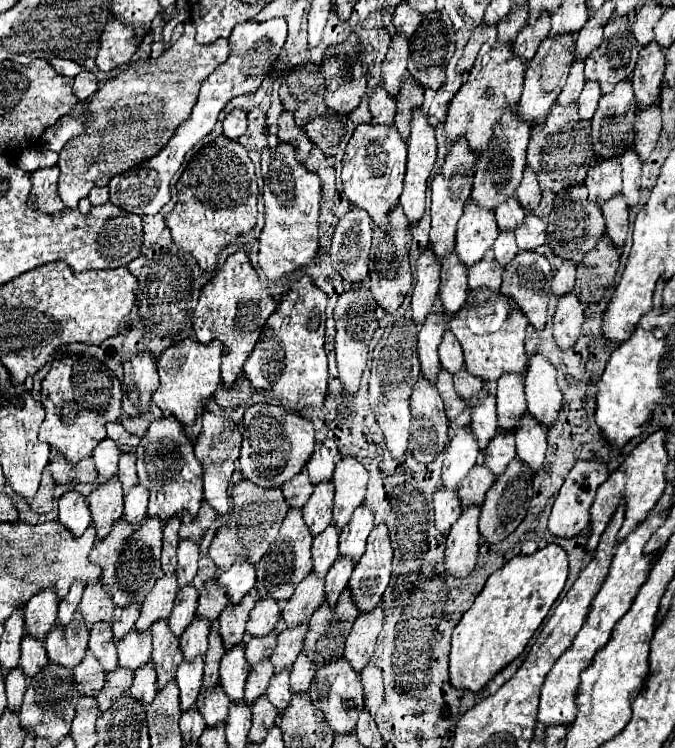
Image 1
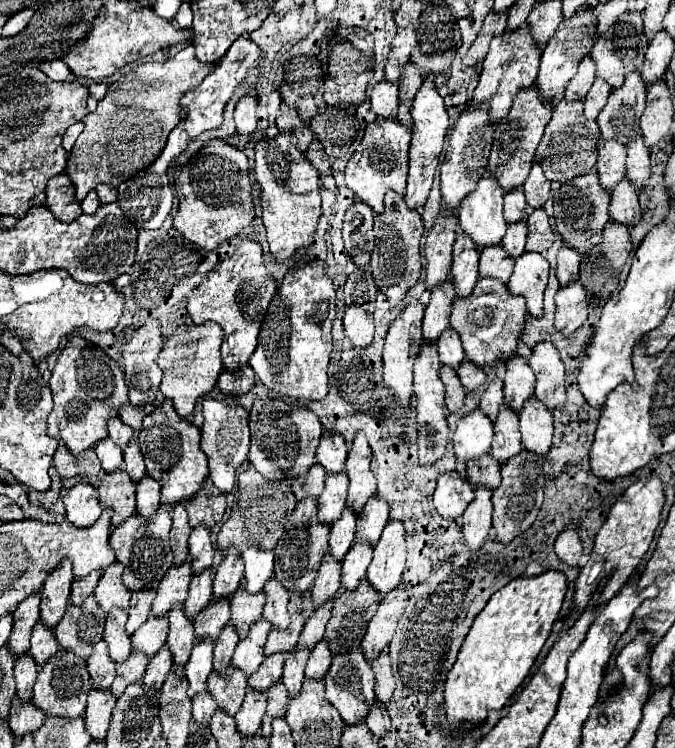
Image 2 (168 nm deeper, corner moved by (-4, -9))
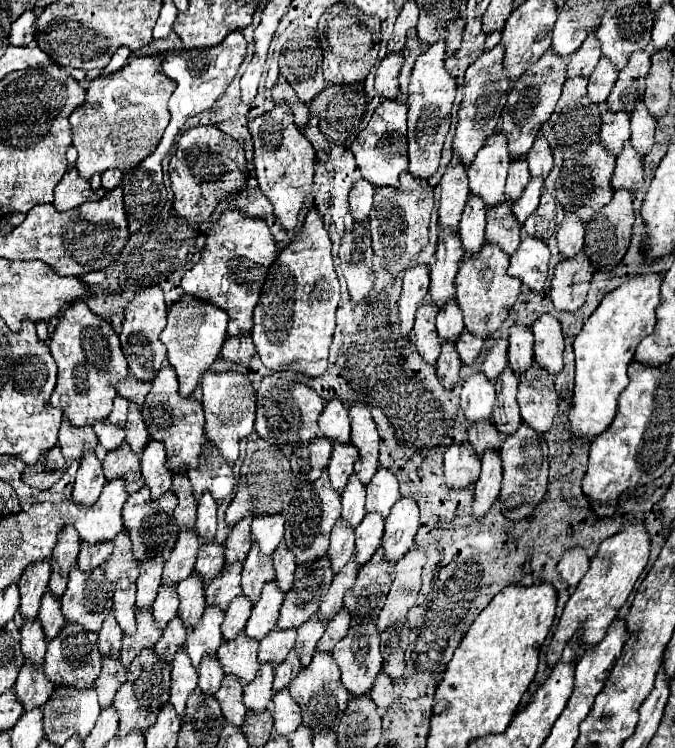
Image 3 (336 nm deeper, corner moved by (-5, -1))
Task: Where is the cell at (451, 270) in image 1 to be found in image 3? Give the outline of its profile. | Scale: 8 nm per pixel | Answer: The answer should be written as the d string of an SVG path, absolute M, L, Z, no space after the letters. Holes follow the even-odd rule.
M469 198L459 222L459 238L465 252L477 254L485 242L485 202L481 198Z

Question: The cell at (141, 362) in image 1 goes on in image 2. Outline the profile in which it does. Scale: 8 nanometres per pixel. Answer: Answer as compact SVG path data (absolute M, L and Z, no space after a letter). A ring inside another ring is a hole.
M148 320L132 340L124 346L124 376L132 406L154 404L158 386L162 382L162 370L156 358L162 350L160 326L156 320Z

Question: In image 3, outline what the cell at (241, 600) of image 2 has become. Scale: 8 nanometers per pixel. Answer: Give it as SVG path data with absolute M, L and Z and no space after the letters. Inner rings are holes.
M257 544L251 546L245 564L243 564L243 594L257 602L261 588L275 578L275 570L273 570L273 558L261 558L261 552L257 550Z

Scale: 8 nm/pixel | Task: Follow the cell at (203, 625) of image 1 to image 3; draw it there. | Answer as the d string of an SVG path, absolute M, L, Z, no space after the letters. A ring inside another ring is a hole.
M235 562L235 566L225 566L205 588L207 606L227 608L229 602L241 594L241 570L243 564Z

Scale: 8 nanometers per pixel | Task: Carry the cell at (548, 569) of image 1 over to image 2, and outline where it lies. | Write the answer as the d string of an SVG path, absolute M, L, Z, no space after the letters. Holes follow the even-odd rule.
M546 570L540 576L518 576L500 588L474 624L448 672L444 690L446 716L438 716L440 730L462 728L462 722L480 724L490 710L502 710L508 698L528 676L536 656L540 654L552 624L556 622L566 594L566 576L558 570Z

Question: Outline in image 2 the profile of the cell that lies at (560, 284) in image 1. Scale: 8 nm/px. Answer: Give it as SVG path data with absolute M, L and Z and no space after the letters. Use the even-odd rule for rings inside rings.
M560 248L558 252L558 282L560 286L570 286L572 282L578 280L578 270L580 270L580 254L572 248Z

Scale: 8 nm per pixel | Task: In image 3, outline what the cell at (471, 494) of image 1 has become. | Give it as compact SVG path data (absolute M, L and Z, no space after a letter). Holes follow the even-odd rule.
M471 422L469 424L469 442L471 446L481 454L485 448L489 446L499 446L501 438L497 434L497 428L493 426L493 422Z

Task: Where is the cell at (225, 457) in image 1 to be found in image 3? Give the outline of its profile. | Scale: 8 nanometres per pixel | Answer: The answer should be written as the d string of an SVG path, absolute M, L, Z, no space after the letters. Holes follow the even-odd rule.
M205 372L201 380L203 388L203 410L205 410L205 434L211 438L211 442L219 448L221 456L227 458L229 464L235 464L239 458L239 442L251 434L253 422L255 422L255 390L243 372Z

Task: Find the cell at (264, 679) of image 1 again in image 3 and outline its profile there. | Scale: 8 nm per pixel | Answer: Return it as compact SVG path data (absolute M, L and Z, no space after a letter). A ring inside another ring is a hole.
M295 628L271 630L269 636L259 642L259 662L273 662L275 666L281 664L287 658L289 650L295 646L295 638Z

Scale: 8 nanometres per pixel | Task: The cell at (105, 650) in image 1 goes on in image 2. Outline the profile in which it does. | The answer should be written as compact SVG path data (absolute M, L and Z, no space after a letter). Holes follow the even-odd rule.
M112 610L106 618L106 624L104 624L104 642L108 644L108 652L110 652L110 658L112 662L120 664L128 658L128 654L132 652L132 646L130 646L130 636L124 632L124 624L126 624L126 618L128 618L128 612L126 610Z

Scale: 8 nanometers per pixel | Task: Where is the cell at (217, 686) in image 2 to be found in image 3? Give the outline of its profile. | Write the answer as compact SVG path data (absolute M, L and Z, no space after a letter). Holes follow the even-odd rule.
M245 632L233 638L233 642L223 642L217 650L217 656L225 668L225 674L235 674L239 676L241 684L249 684L259 670L257 648L259 642L251 640Z

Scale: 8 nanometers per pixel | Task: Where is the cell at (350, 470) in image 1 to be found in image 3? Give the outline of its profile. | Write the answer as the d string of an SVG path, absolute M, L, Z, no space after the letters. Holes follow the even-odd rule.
M355 402L349 408L351 416L351 442L359 448L359 460L355 472L361 482L369 482L379 468L379 432L371 416L371 408L365 402Z

